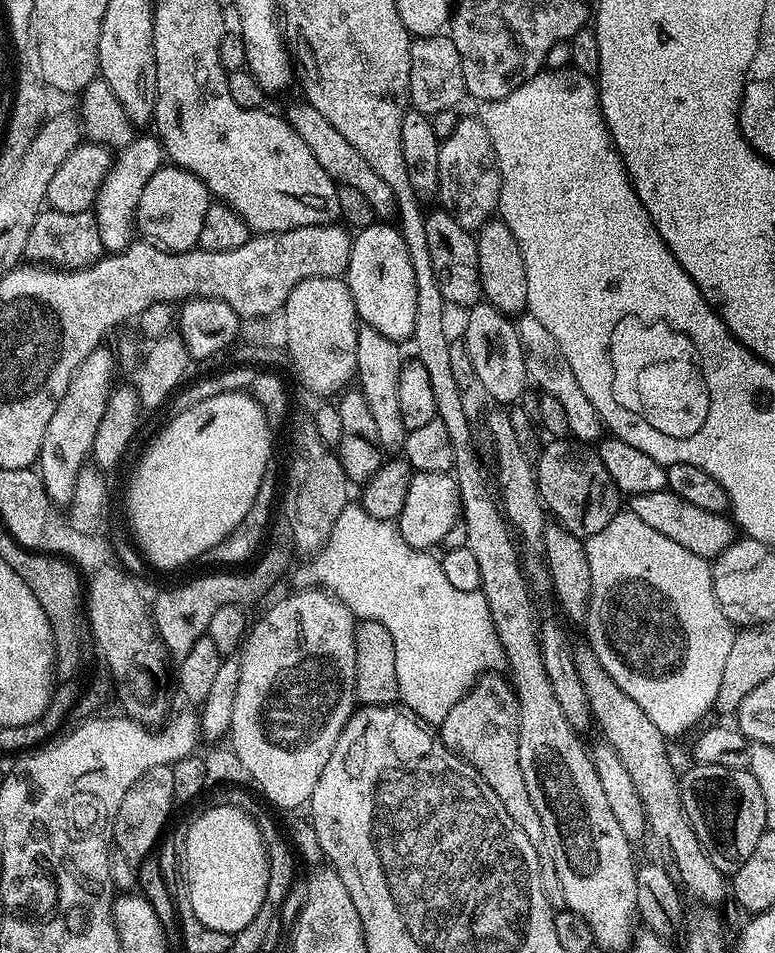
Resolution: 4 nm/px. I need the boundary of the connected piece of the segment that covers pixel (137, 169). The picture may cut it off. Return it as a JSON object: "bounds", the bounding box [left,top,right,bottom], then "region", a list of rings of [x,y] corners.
{"bounds":[93,135,164,253],"region":[[[153,135],[135,137],[126,147],[119,149],[108,167],[108,172],[96,191],[93,216],[98,226],[99,238],[107,253],[124,251],[133,243],[138,199],[146,182],[156,173],[164,162],[164,152],[157,137]]]}

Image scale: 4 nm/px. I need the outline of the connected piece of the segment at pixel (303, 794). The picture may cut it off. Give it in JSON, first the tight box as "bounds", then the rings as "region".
{"bounds":[230,590,357,808],"region":[[[296,590],[293,596],[278,601],[257,624],[255,621],[245,635],[238,653],[240,693],[234,698],[230,747],[242,760],[249,777],[254,782],[256,779],[269,805],[300,808],[311,801],[314,786],[318,786],[318,778],[322,778],[322,770],[326,770],[326,762],[330,762],[330,754],[357,707],[356,626],[346,605],[327,591]]]}

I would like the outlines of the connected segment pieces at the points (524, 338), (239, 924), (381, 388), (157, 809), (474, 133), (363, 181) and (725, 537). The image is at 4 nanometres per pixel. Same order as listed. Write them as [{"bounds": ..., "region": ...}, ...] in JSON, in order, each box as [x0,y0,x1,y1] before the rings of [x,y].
[{"bounds":[515,314,606,441],"region":[[[527,314],[521,315],[515,321],[515,326],[524,347],[524,361],[529,381],[533,385],[536,383],[543,395],[558,398],[558,403],[562,405],[562,410],[566,413],[569,433],[577,441],[599,441],[606,432],[604,420],[598,414],[598,410],[594,410],[594,402],[590,402],[590,398],[582,394],[582,386],[578,386],[578,378],[574,375],[574,370],[570,370],[570,362],[566,362],[566,354],[562,354],[558,342],[554,342],[554,334],[550,334],[550,330],[546,330],[546,326],[538,322],[538,318]]]},{"bounds":[182,804,268,934],"region":[[[229,804],[206,809],[189,826],[184,836],[182,872],[188,875],[186,895],[198,922],[210,930],[235,934],[250,926],[250,918],[258,914],[258,906],[266,898],[268,852],[251,815],[243,807]]]},{"bounds":[354,326,409,454],"region":[[[364,326],[358,331],[354,380],[359,392],[366,398],[366,406],[370,406],[370,415],[378,429],[378,442],[388,454],[399,453],[409,433],[402,423],[402,413],[398,407],[398,374],[402,363],[400,348],[397,341],[386,338],[386,334],[378,334],[378,330]]]},{"bounds":[112,764,174,866],"region":[[[163,764],[146,770],[146,774],[142,774],[138,782],[130,786],[130,790],[126,790],[126,798],[122,798],[122,806],[118,806],[112,827],[115,851],[121,852],[133,866],[153,855],[155,848],[152,847],[159,842],[164,832],[164,823],[172,812],[174,801],[174,774],[171,767]]]},{"bounds":[438,115,500,230],"region":[[[465,115],[454,126],[454,134],[440,141],[438,182],[443,211],[450,213],[463,228],[479,230],[493,219],[500,207],[500,171],[496,151],[486,134],[486,126],[475,115]]]},{"bounds":[286,102,397,218],"region":[[[301,102],[294,105],[286,112],[286,119],[288,125],[298,134],[298,138],[306,142],[306,147],[310,149],[310,154],[314,154],[318,166],[322,166],[322,170],[326,170],[326,174],[330,174],[330,178],[335,180],[337,185],[360,191],[366,202],[370,202],[377,217],[392,218],[397,215],[394,190],[390,190],[390,185],[362,159],[362,154],[358,154],[358,150],[354,150],[354,146],[350,146],[350,142],[346,142],[346,138],[342,138],[342,134],[338,134],[338,130],[334,130],[330,121],[323,114],[318,114],[312,104]]]},{"bounds":[626,490,738,562],"region":[[[667,490],[631,497],[627,501],[626,508],[632,515],[642,518],[642,522],[646,522],[650,530],[658,530],[658,534],[670,538],[670,542],[678,542],[678,546],[682,546],[684,552],[698,554],[703,560],[709,562],[723,554],[738,536],[735,526],[727,520],[729,517],[725,513],[690,506],[690,502],[678,498],[678,494]]]}]

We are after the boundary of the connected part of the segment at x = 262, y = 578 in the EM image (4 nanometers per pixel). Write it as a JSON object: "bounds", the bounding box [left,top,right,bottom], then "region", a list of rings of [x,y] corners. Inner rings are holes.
{"bounds":[154,556,288,658],"region":[[[280,556],[259,557],[260,565],[253,572],[240,576],[237,580],[215,580],[212,576],[200,576],[189,584],[180,584],[177,588],[168,588],[160,597],[154,600],[154,619],[156,628],[160,631],[165,646],[168,647],[168,655],[179,658],[190,654],[190,646],[198,638],[206,635],[210,626],[210,618],[214,618],[218,606],[230,606],[239,604],[249,606],[256,604],[280,579],[284,576],[288,564]]]}

